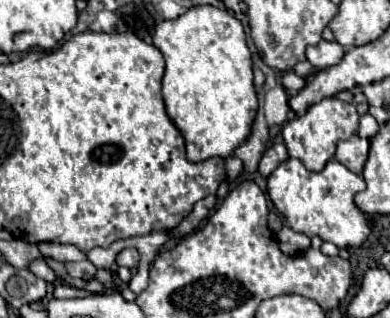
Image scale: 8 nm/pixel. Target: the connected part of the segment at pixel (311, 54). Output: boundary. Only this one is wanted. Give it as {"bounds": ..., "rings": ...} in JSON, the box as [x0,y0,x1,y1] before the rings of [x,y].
{"bounds":[307,40,345,70],"rings":[[[321,40],[319,44],[307,48],[307,60],[317,70],[325,70],[325,68],[331,68],[331,66],[339,64],[343,54],[345,54],[343,46],[339,46],[337,42],[327,42],[327,40]]]}

